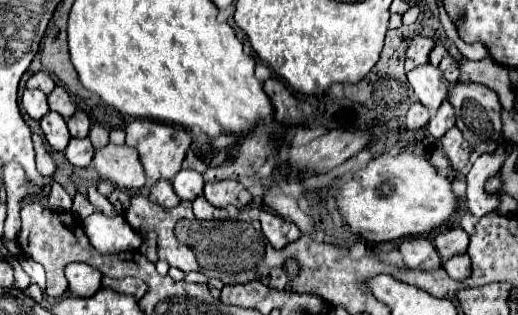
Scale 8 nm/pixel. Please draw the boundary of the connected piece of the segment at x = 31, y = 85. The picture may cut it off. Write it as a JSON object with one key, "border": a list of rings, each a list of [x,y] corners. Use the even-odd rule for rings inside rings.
{"border":[[[40,71],[40,73],[34,73],[34,75],[28,79],[26,87],[28,87],[28,89],[42,89],[42,91],[48,95],[48,93],[56,87],[56,83],[54,83],[52,75],[48,75],[46,71]]]}

